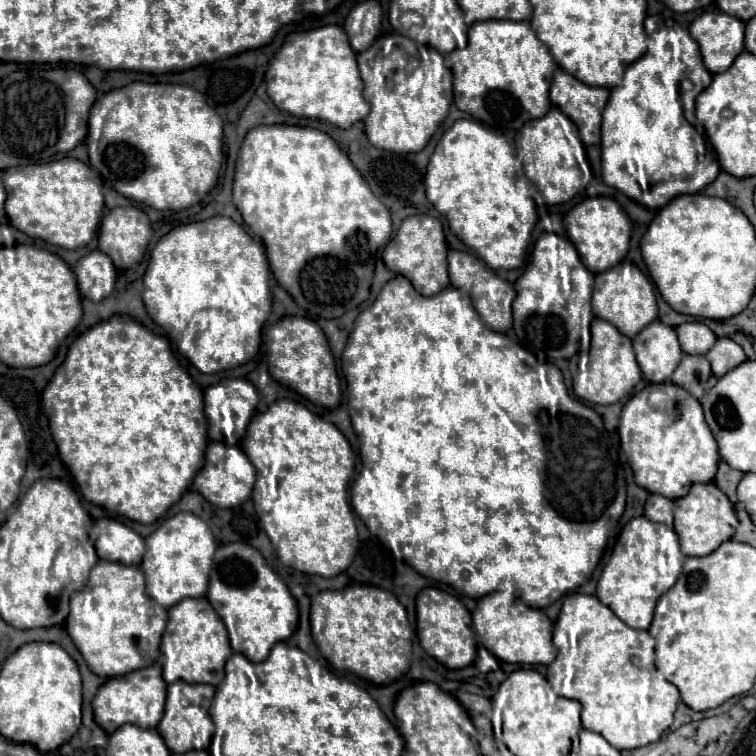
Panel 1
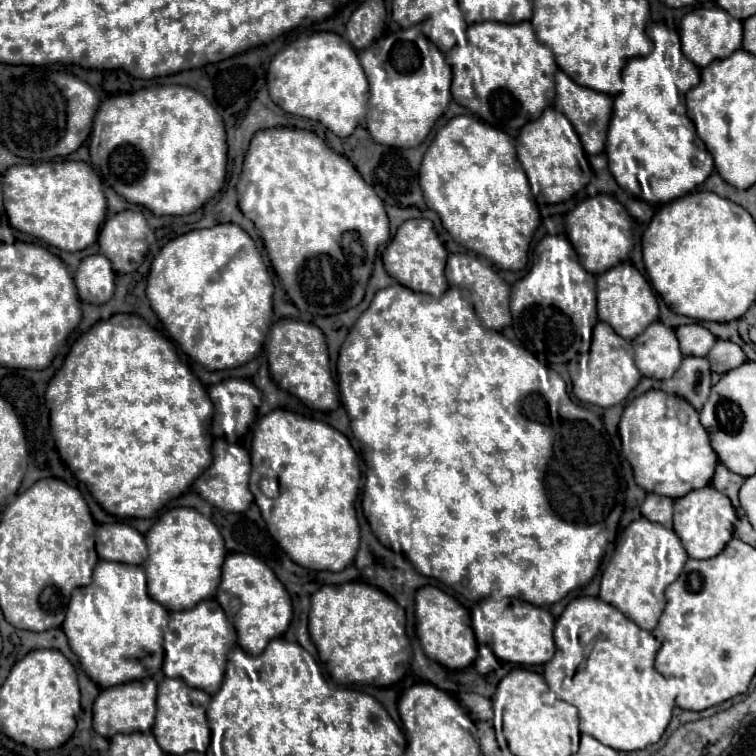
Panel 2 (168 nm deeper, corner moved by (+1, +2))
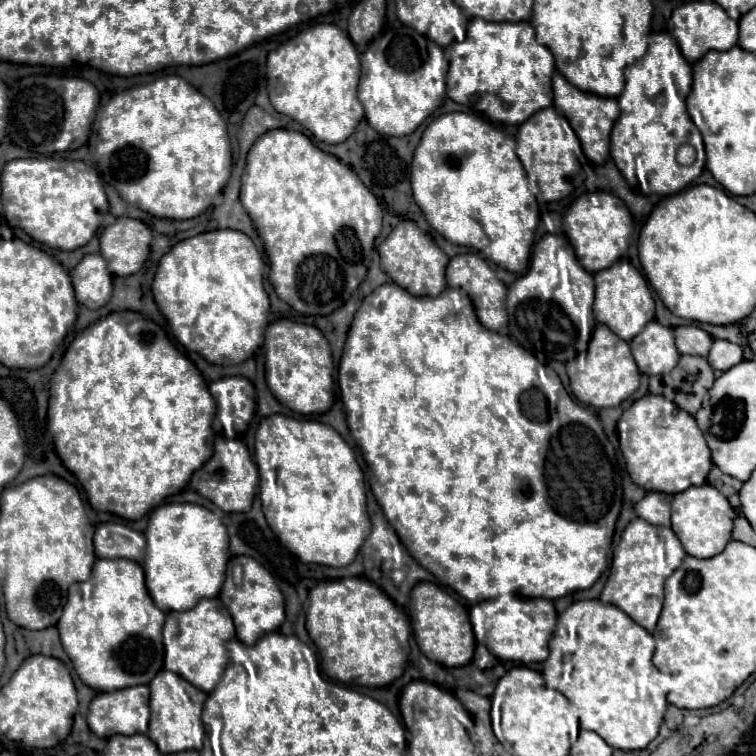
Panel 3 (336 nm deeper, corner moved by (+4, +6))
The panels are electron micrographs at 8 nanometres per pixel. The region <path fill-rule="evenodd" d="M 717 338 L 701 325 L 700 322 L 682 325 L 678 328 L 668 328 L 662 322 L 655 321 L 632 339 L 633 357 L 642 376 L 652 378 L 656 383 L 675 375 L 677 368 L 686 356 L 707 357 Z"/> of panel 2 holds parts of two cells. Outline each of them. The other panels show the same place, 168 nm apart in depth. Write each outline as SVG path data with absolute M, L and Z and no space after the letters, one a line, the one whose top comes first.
M660 321L652 322L644 329L644 332L632 339L631 344L638 371L641 372L642 376L652 378L656 383L675 375L677 368L685 357L680 351L675 329L664 326Z
M700 322L690 323L675 328L679 348L683 355L707 357L717 338L701 325Z

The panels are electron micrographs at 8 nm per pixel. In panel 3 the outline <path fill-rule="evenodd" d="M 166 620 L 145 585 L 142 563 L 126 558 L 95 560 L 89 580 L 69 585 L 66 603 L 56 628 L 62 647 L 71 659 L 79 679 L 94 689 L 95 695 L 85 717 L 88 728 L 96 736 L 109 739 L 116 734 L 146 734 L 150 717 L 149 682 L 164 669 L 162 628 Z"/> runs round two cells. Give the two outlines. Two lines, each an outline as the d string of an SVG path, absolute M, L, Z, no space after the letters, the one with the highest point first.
M126 558L95 560L89 580L69 585L66 603L56 628L62 647L71 659L79 679L98 692L111 692L138 685L148 685L164 669L162 628L166 620L145 585L142 563Z
M148 685L132 686L111 692L95 693L85 717L88 728L96 736L109 739L116 734L146 734L150 717L150 689Z

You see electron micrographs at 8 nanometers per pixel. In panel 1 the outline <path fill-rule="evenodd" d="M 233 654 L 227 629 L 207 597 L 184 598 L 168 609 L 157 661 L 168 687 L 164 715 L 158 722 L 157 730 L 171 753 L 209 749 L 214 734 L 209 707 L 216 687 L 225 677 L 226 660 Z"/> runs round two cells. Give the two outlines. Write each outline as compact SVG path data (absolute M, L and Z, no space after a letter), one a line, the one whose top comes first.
M207 597L184 598L168 609L168 620L158 654L162 677L170 685L179 680L188 684L209 684L217 687L225 677L226 660L234 652L230 646L227 629Z
M183 680L168 685L164 715L158 722L157 730L171 753L184 754L190 750L209 749L214 734L214 723L209 716L209 707L215 691L216 687L209 684L188 684Z

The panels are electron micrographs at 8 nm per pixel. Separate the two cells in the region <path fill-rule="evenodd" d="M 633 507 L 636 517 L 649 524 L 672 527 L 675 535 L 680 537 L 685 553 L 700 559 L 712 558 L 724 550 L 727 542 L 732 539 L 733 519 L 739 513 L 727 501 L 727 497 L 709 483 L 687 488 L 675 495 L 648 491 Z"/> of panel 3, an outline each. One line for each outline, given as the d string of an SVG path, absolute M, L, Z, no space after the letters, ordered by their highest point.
M709 483L687 488L672 495L670 521L673 532L680 537L685 553L695 558L707 559L722 552L732 539L733 519L738 516L737 508L731 506L727 497Z
M648 491L648 494L633 507L636 517L646 520L649 524L672 527L670 521L672 495Z

